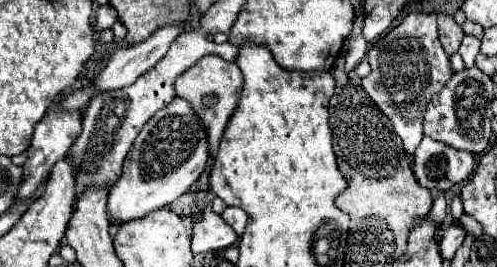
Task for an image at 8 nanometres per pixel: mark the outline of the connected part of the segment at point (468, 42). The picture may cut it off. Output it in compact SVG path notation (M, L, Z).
M466 35L466 37L462 39L462 45L460 45L460 51L458 51L458 53L462 55L464 65L466 65L466 67L472 67L472 65L474 65L474 57L478 55L478 51L480 51L480 39Z

